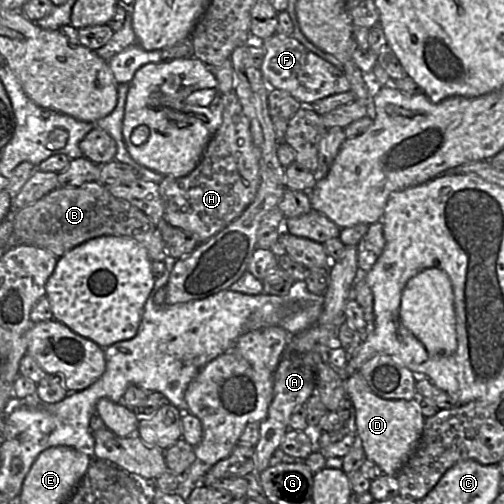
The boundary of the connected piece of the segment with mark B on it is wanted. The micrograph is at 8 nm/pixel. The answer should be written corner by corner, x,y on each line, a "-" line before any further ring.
86,182
78,187
59,187
50,193
48,193
46,196
35,202
34,204
31,204
23,209
20,209
18,211
15,211
14,218
13,218
13,235
14,235
14,241
19,244
26,244
26,245
34,245
43,249
46,249
56,255
58,258
62,257
64,254
66,254
71,249
75,248
76,246
91,240
93,238
97,238
100,236
105,235
114,235
114,236
123,236
123,237
131,237
138,241
140,244
142,244
148,251
149,257
152,261
164,261
166,258
171,257
167,254
164,241
162,239
160,230
156,227
154,222
139,208
132,205
128,201
124,199
119,199
113,196
106,186
100,184
99,182

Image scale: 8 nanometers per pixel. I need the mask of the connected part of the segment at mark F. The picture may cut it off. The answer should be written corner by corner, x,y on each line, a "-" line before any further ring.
275,33
260,44
265,50
261,72
267,85
288,92
303,106
311,106
317,100
351,90
343,71
307,50
293,36

